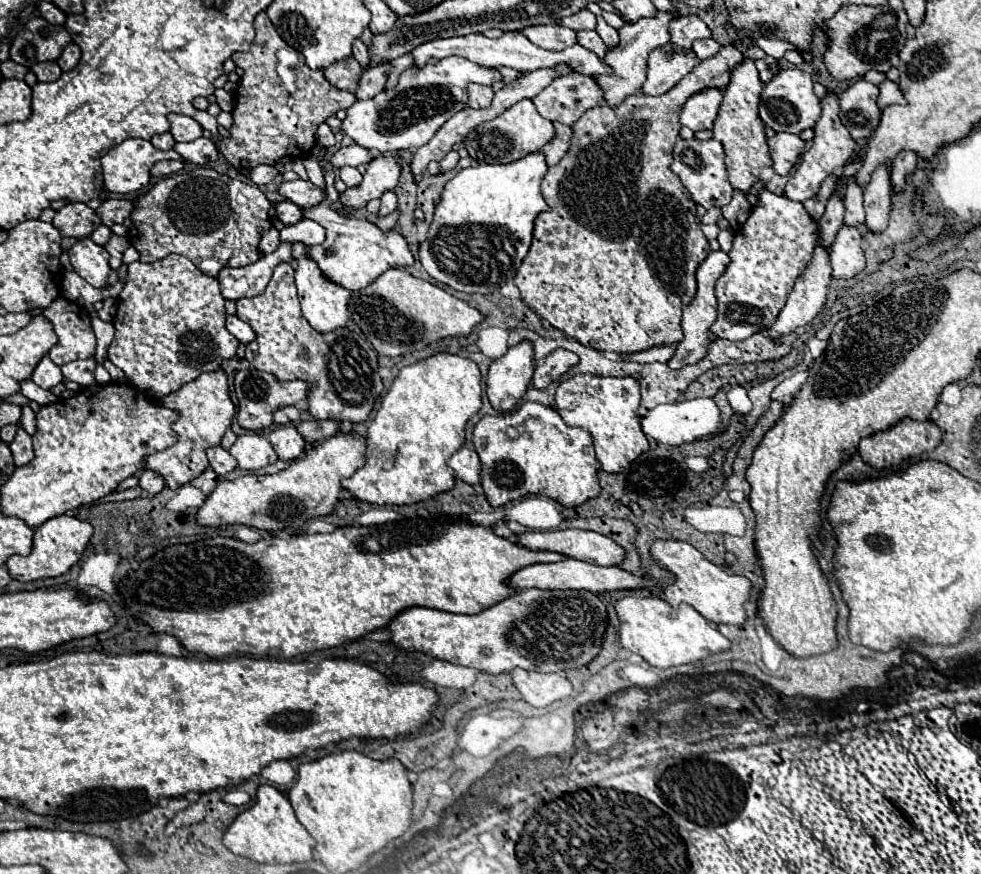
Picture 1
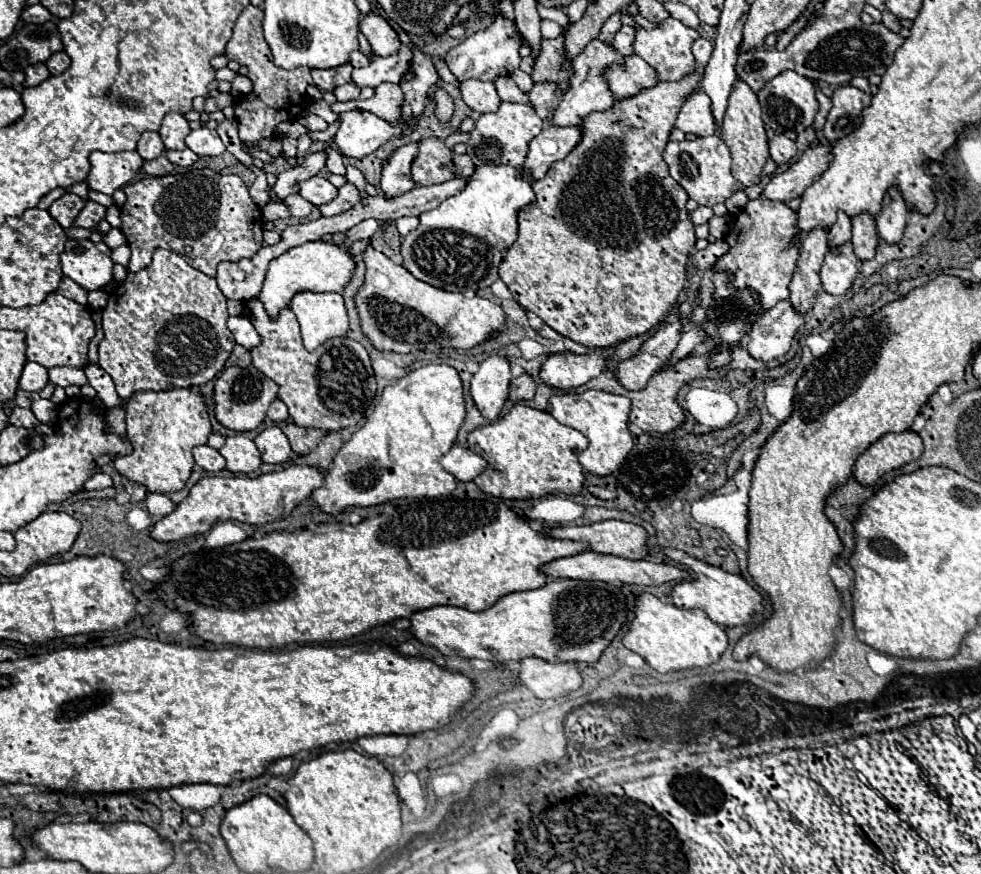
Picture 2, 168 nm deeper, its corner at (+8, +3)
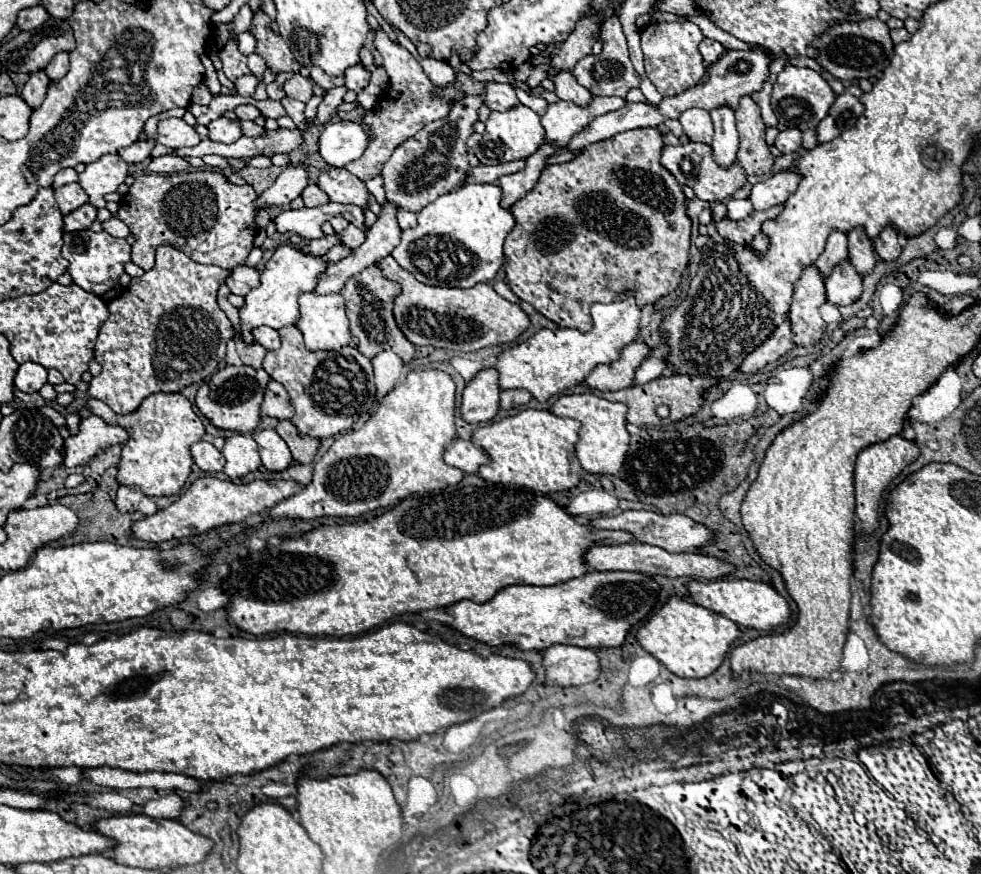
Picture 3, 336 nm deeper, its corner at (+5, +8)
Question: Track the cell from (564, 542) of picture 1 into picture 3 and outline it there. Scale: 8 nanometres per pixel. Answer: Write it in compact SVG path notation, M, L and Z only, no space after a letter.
M624 511L618 515L604 515L604 517L596 517L590 521L592 527L596 529L614 529L614 531L626 531L630 535L634 535L636 541L640 543L648 543L648 545L656 545L660 549L672 551L672 553L680 553L680 551L694 551L702 545L706 545L708 541L714 539L714 533L710 529L706 529L704 525L692 521L686 515L674 513L670 517L662 515L662 513L654 513L654 511Z

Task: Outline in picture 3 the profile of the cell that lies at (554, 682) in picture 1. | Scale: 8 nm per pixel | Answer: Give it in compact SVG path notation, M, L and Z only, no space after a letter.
M552 645L542 651L542 667L546 671L546 685L572 687L584 685L598 677L598 657L594 649Z

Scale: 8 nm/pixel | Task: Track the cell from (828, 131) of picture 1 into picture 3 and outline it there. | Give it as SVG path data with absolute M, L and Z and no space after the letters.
M792 169L780 171L780 173L770 175L768 179L760 181L760 183L756 183L752 187L750 201L752 201L756 211L768 209L772 205L784 203L796 191L798 183L800 183L800 175L796 175L796 171L792 171Z

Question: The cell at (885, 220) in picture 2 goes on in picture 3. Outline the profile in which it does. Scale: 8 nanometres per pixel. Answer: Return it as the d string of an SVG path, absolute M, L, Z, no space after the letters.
M888 225L874 239L874 251L880 255L882 261L892 261L892 259L900 257L900 243L898 243L898 231L896 231L896 227Z

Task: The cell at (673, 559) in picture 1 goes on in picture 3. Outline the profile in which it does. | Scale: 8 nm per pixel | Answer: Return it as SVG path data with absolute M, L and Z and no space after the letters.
M712 579L712 581L690 581L688 583L688 593L696 605L702 605L706 609L712 609L730 621L742 625L742 627L752 627L752 629L762 629L770 631L772 627L778 627L788 621L790 607L784 597L780 597L772 585L762 583L762 581L750 581L750 579Z

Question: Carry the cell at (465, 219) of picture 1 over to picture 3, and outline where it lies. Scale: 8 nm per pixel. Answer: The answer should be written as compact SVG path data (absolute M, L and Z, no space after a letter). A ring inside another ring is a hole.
M466 183L438 197L418 213L418 225L414 229L402 231L400 245L392 251L392 257L426 285L466 289L492 281L504 261L504 239L516 225L512 211L500 207L500 199L502 191L494 183ZM434 237L442 237L440 241L444 243L434 243Z

